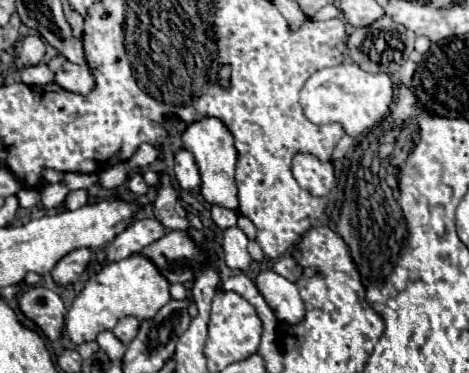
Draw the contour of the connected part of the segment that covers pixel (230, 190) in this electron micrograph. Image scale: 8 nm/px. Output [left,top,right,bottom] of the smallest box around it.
[181,117,237,209]

